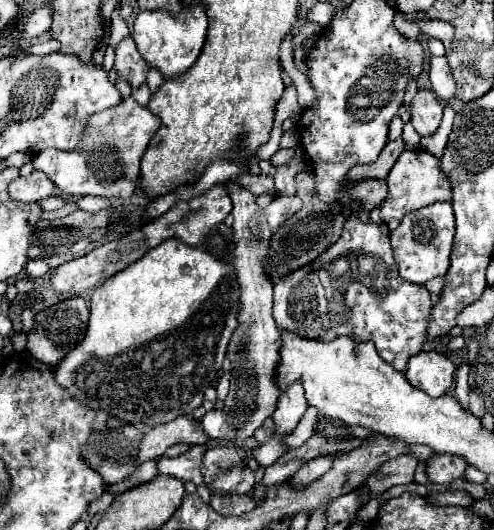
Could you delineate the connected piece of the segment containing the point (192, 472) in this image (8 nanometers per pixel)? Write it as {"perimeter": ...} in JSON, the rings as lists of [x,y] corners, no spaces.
{"perimeter":[[[194,444],[194,446],[190,446],[190,450],[186,450],[184,454],[176,456],[176,458],[166,458],[166,456],[158,458],[158,472],[174,476],[182,482],[200,484],[200,480],[202,480],[200,466],[202,466],[202,458],[204,458],[206,450],[208,450],[206,446]]]}

